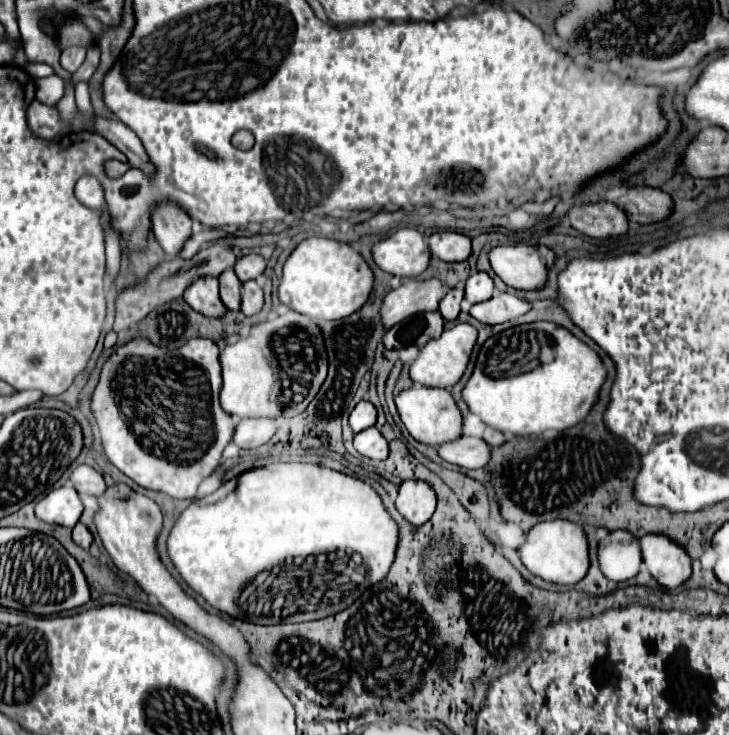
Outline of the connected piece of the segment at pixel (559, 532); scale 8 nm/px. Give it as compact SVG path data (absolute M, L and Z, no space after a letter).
M554 519L540 525L534 525L528 533L526 543L518 549L522 563L542 579L556 585L574 585L588 573L590 557L588 557L588 537L586 531L566 519Z

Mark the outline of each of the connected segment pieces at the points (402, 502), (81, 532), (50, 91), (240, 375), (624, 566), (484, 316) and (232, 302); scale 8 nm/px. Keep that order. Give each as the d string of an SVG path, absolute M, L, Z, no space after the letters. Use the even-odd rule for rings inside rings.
M406 479L400 485L396 507L412 525L422 525L436 509L436 493L432 485L422 479Z
M76 523L76 527L72 529L72 537L74 537L74 541L76 541L80 547L84 547L84 549L88 549L90 543L94 541L90 529L88 529L84 523Z
M50 75L44 79L38 79L38 101L44 101L46 105L56 105L60 97L64 95L64 81L58 75Z
M288 311L282 317L264 321L250 329L250 335L220 353L224 387L220 403L236 419L244 417L294 417L316 397L328 375L328 355L322 329L314 319Z
M616 529L608 533L598 547L598 561L602 573L620 583L638 575L642 565L642 549L638 537L626 529Z
M496 293L492 299L472 305L468 313L480 323L496 325L496 323L504 323L504 321L510 321L514 317L524 315L530 307L532 307L532 303L518 299L516 295Z
M234 269L224 271L220 277L220 297L224 299L224 305L230 311L240 311L240 295L242 295L242 283L236 277Z

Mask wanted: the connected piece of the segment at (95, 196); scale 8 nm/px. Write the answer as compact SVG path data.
M84 177L84 183L76 183L74 195L90 209L104 209L104 191L94 177Z

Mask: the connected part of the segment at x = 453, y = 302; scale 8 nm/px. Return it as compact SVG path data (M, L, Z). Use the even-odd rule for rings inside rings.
M450 289L448 293L446 293L446 297L442 299L442 303L440 303L440 315L446 319L446 321L454 321L456 317L458 317L458 313L460 313L460 303L462 303L462 299L464 299L464 291L460 291L460 289Z

